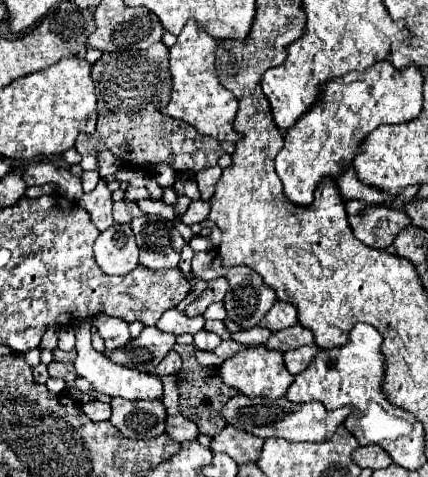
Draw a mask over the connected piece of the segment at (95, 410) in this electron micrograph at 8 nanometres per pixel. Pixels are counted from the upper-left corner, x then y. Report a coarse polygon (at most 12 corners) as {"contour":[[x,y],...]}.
{"contour":[[83,403],[91,421],[109,421],[109,403]]}

